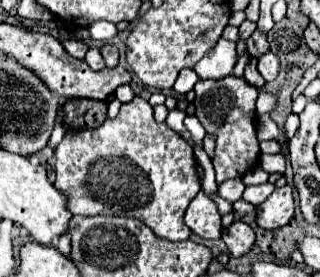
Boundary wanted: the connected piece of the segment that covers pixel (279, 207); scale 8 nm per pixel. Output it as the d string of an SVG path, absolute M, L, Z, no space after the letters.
M287 184L283 188L275 188L275 192L257 206L255 218L257 218L257 226L265 230L275 230L289 224L289 220L293 218L291 186Z

